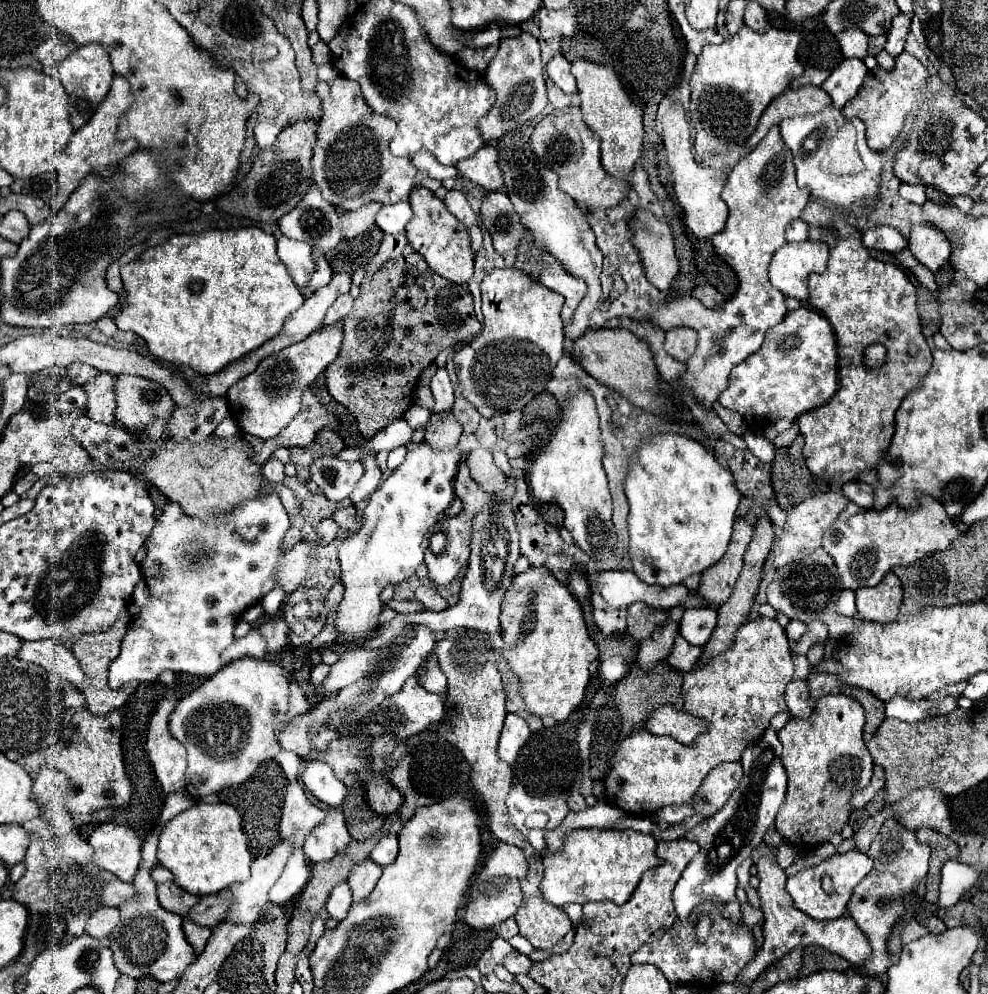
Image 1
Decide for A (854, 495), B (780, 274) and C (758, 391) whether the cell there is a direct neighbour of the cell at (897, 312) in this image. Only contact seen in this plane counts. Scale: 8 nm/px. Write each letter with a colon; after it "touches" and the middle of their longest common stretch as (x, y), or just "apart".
A: touches (848, 482)
B: touches (816, 273)
C: touches (837, 359)

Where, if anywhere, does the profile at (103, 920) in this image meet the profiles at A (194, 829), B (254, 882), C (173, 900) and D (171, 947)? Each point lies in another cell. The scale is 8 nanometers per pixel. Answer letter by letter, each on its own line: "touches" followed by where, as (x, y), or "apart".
A: apart
B: apart
C: apart
D: touches (118, 923)

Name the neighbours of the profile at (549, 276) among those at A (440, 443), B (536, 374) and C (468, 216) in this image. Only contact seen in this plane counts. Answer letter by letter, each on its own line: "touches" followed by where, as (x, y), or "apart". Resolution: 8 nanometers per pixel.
A: apart
B: touches (557, 293)
C: apart

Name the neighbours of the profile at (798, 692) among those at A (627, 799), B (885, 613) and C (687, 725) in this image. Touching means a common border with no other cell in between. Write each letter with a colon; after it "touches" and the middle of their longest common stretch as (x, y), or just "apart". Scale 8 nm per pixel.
A: touches (784, 697)
B: apart
C: apart

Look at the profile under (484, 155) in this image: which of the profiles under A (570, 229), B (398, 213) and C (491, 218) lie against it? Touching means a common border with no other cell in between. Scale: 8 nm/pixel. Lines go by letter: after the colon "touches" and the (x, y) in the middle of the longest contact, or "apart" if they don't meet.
A: touches (498, 164)
B: apart
C: touches (495, 190)

